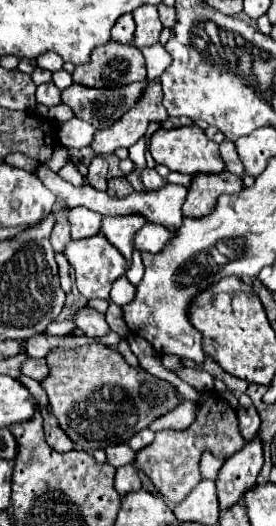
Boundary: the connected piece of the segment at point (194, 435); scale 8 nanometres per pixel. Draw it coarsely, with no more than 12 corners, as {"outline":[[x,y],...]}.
{"outline":[[204,392],[186,430],[160,430],[136,454],[158,492],[182,502],[200,454],[246,444],[236,410]]}

